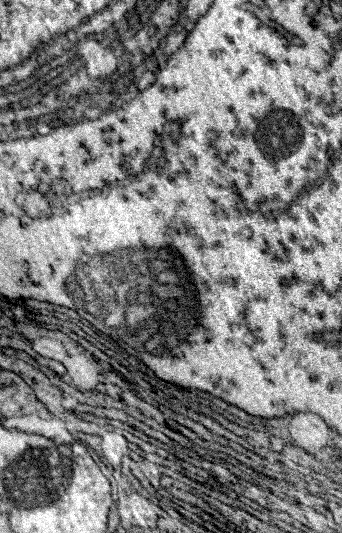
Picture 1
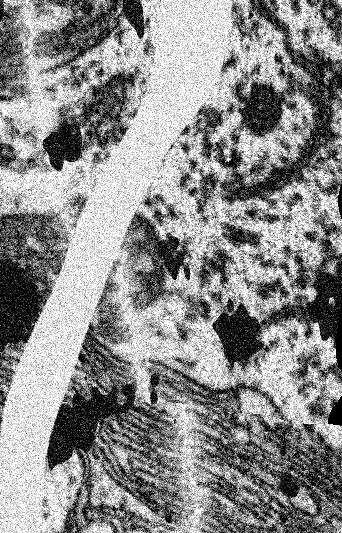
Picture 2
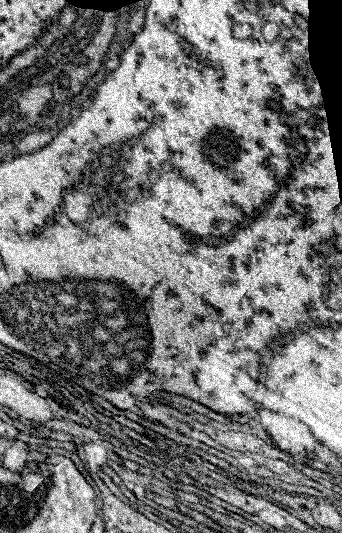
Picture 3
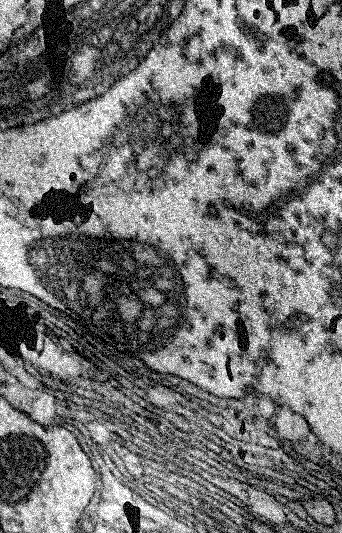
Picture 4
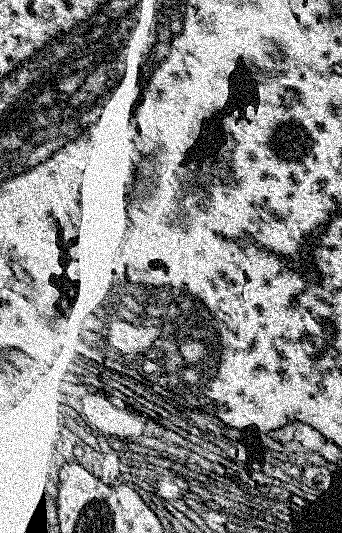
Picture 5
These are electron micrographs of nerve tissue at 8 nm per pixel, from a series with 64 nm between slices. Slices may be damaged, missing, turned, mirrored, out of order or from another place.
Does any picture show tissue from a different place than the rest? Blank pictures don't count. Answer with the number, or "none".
none

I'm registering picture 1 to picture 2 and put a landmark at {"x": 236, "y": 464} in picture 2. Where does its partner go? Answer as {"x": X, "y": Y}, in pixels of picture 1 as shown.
{"x": 266, "y": 486}

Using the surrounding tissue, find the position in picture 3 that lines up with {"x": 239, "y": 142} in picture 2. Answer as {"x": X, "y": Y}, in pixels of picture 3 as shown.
{"x": 203, "y": 190}

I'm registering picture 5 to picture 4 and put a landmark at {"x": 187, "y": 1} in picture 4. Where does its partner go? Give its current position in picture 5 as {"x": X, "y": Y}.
{"x": 173, "y": 49}

